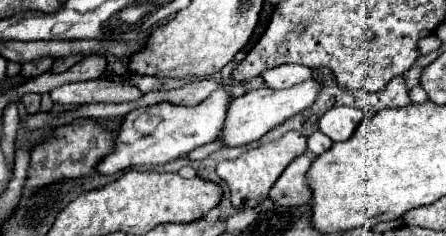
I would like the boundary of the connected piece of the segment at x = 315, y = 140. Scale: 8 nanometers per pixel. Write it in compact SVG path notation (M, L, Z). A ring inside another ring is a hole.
M320 130L314 132L310 138L308 138L308 150L314 154L314 156L320 156L324 154L326 150L330 150L332 146L332 140L328 136L324 136Z

